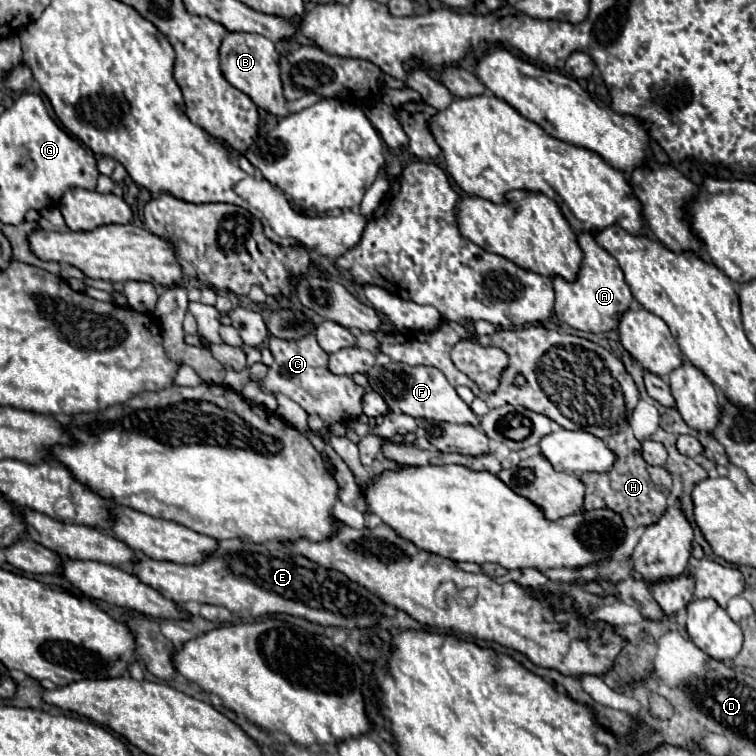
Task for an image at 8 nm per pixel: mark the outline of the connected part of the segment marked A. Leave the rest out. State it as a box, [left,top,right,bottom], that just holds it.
[552,233,632,333]

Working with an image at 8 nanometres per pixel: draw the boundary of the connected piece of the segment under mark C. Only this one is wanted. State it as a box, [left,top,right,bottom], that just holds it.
[262,333,364,425]

